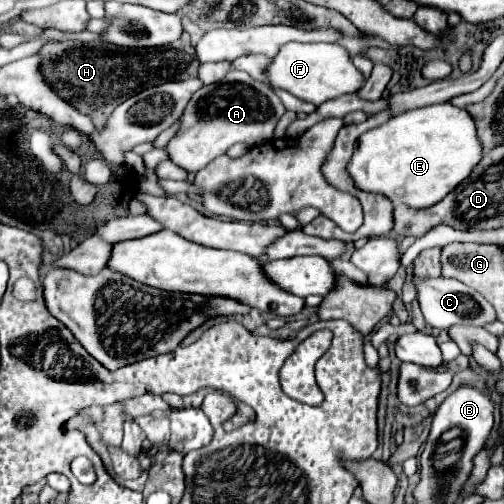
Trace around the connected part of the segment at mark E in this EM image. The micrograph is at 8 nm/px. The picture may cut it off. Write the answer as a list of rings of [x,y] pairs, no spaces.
[[[449,102],[433,104],[393,116],[385,124],[361,134],[347,174],[355,188],[383,194],[409,208],[425,208],[443,200],[481,160],[481,144],[473,118]]]

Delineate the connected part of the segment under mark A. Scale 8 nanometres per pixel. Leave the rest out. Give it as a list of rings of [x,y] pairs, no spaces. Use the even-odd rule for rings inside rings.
[[[231,70],[223,78],[223,82],[203,86],[191,96],[179,120],[181,126],[169,140],[165,150],[173,164],[183,168],[187,174],[197,174],[237,142],[257,146],[271,140],[275,124],[283,116],[283,112],[285,108],[281,100],[269,86],[253,80],[247,72]]]

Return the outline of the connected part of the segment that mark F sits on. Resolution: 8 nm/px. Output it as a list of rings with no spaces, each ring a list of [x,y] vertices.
[[[287,42],[281,46],[273,62],[265,68],[265,80],[273,90],[285,90],[299,100],[311,102],[315,106],[343,96],[353,94],[363,84],[363,76],[353,66],[349,54],[339,44],[301,44],[301,42]]]

